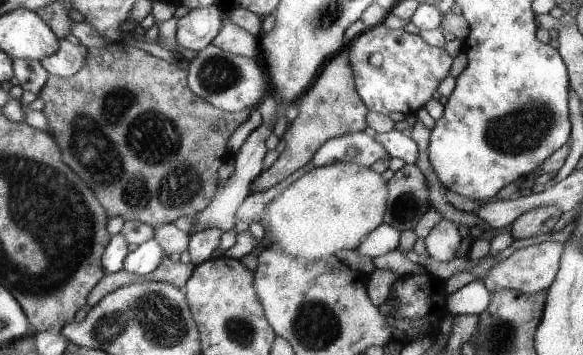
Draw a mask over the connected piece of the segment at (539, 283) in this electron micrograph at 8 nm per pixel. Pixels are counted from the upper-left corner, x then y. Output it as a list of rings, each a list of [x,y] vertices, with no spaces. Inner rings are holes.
[[[545,241],[516,249],[515,253],[499,260],[482,279],[490,292],[502,289],[514,289],[524,294],[537,295],[547,291],[553,285],[560,271],[560,257],[563,256],[564,245],[560,242]]]

